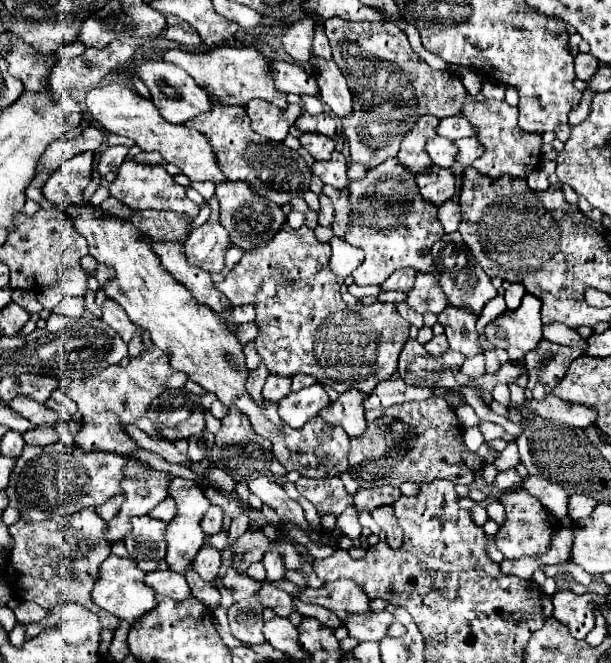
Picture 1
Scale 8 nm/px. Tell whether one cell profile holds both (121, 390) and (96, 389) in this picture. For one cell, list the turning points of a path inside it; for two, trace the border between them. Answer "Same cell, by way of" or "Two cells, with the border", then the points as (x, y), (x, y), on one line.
Same cell, by way of (109, 395)

